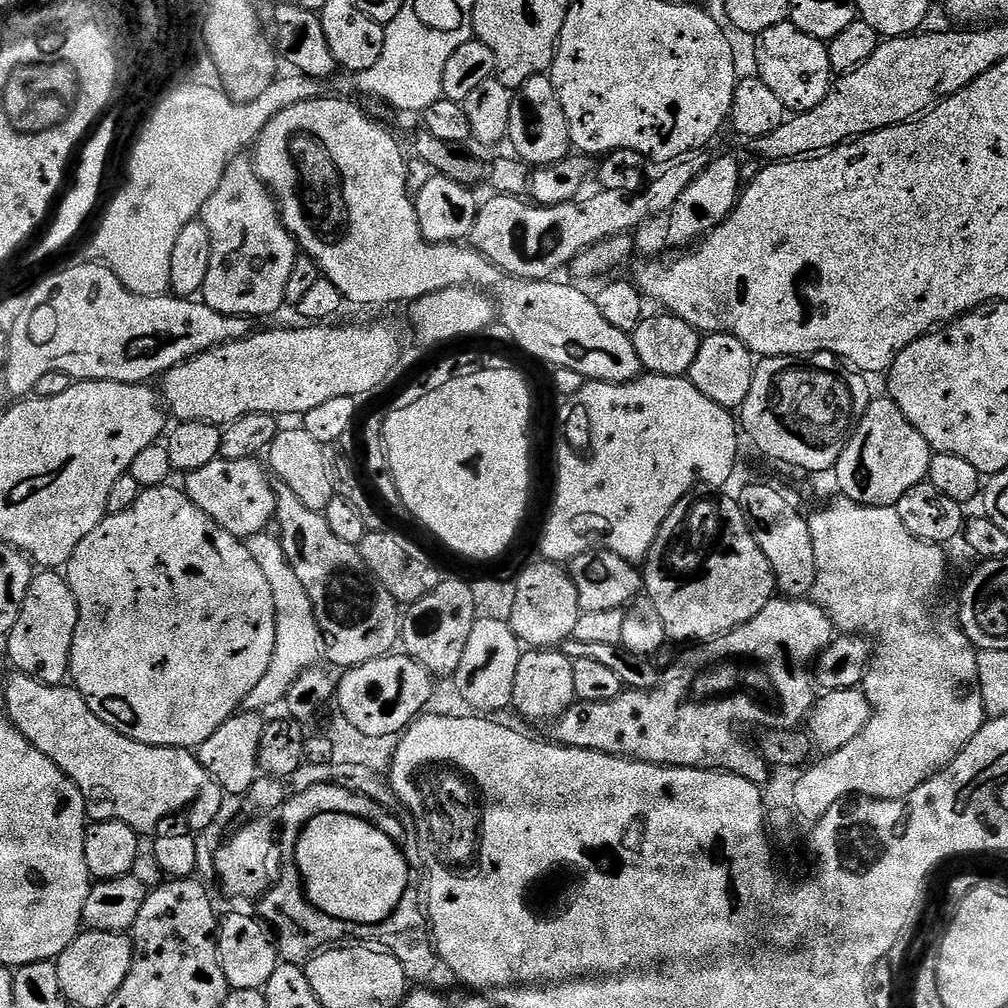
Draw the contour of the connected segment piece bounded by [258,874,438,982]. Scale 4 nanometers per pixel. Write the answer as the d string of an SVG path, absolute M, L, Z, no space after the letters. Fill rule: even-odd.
M277 875L272 881L272 887L258 900L259 919L274 933L278 956L283 963L303 965L312 959L321 946L329 942L343 941L340 940L343 936L357 936L360 939L357 941L379 946L394 958L398 958L398 962L402 962L402 970L408 975L409 981L428 982L428 979L435 974L436 964L438 968L438 957L433 941L424 935L428 918L422 915L424 910L418 904L416 879L409 879L406 893L402 896L402 902L395 908L394 916L377 924L351 924L345 920L330 918L330 914L318 910L308 901L308 895L304 893L304 886L299 875L291 875ZM406 924L412 924L412 928L406 928Z

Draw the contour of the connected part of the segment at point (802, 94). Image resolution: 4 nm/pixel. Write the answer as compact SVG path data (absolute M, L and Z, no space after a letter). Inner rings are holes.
M790 22L770 26L770 30L760 33L755 37L756 44L756 69L755 75L778 97L778 102L789 113L809 112L826 98L832 89L834 73L830 66L828 45L823 40L814 38L798 26Z

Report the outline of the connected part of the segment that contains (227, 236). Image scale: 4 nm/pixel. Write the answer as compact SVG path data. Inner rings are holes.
M237 158L230 162L230 166L218 186L218 190L214 190L214 194L210 194L210 198L206 202L202 213L206 230L210 230L210 270L206 270L206 282L204 283L202 300L203 303L210 306L210 310L218 310L218 314L257 318L256 316L272 316L280 307L285 307L286 281L290 279L290 270L294 270L294 262L298 255L298 245L296 237L288 233L288 227L284 225L284 220L280 216L280 205L276 197L272 195L268 185L262 183L260 177L257 176L255 163L253 163L251 159L244 159L245 158Z

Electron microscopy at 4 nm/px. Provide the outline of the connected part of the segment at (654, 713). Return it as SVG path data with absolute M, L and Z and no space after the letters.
M773 598L761 612L754 614L754 618L750 618L750 622L738 626L724 636L716 636L713 640L705 640L689 647L687 649L689 652L677 664L670 665L666 670L665 668L663 669L662 675L659 677L659 683L655 688L621 690L618 695L606 702L577 700L557 720L551 721L551 739L555 743L565 744L568 748L598 750L602 754L625 756L627 760L641 760L647 764L664 764L668 768L704 768L707 772L733 772L736 776L746 778L751 784L763 785L763 780L767 778L768 772L770 772L770 765L751 743L748 745L740 737L739 728L756 728L755 730L799 729L807 721L808 714L818 699L818 688L814 683L814 672L810 666L815 665L820 658L820 654L830 647L833 639L832 620L811 599Z

